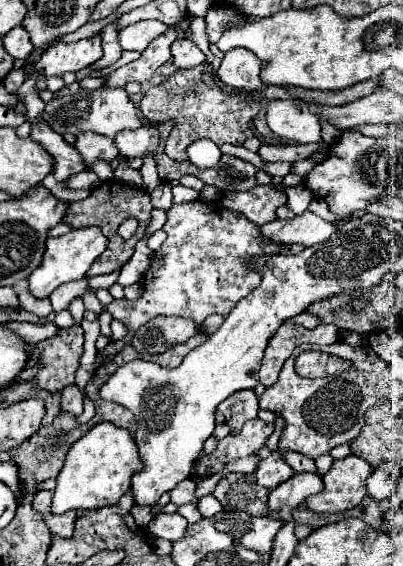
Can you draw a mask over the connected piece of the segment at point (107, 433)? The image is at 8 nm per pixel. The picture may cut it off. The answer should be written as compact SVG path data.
M98 423L68 449L64 467L56 477L56 489L50 511L90 511L106 505L116 505L118 499L130 491L130 477L138 469L142 469L142 463L134 437L126 429L116 427L114 423Z

